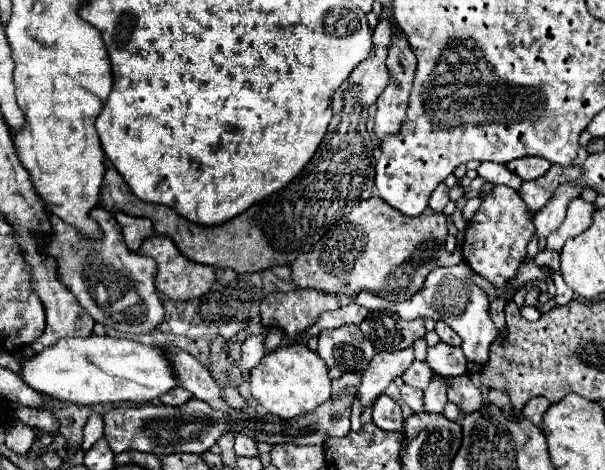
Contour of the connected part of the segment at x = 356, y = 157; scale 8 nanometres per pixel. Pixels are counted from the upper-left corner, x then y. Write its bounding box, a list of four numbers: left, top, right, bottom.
[101,20,393,274]

